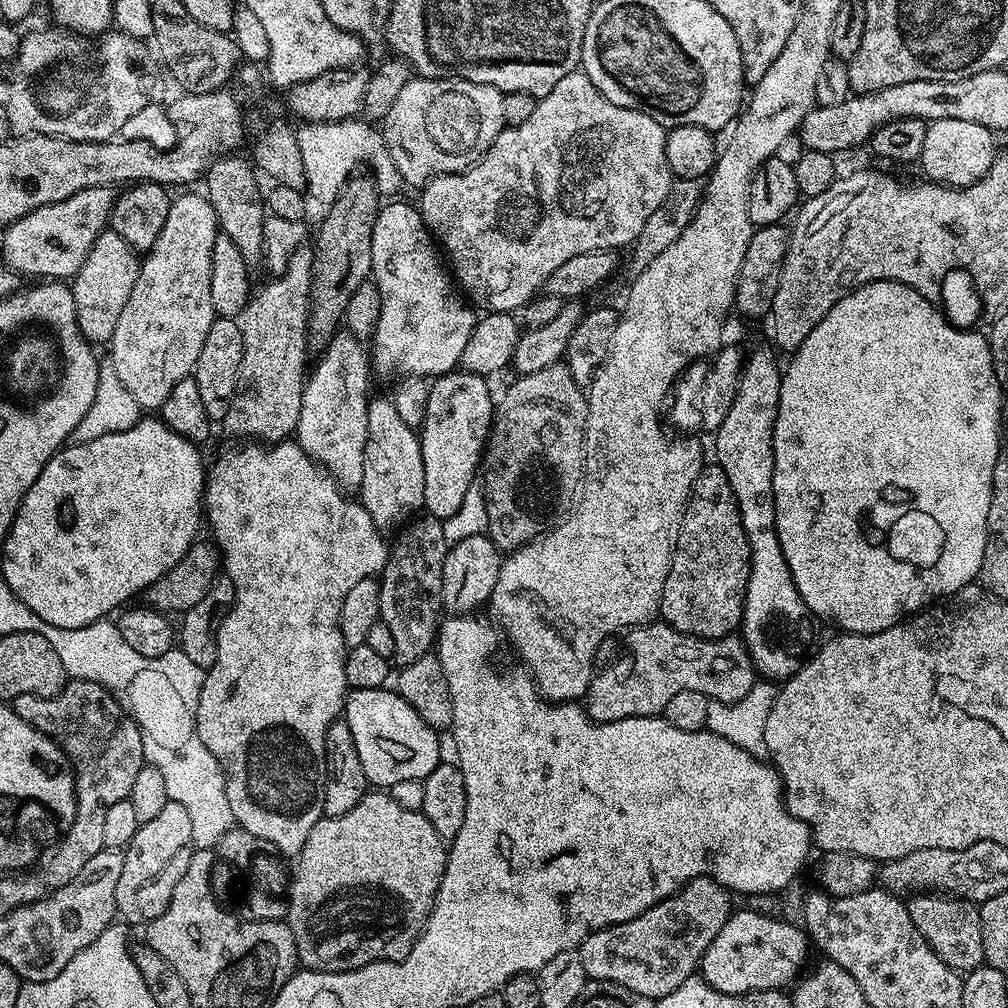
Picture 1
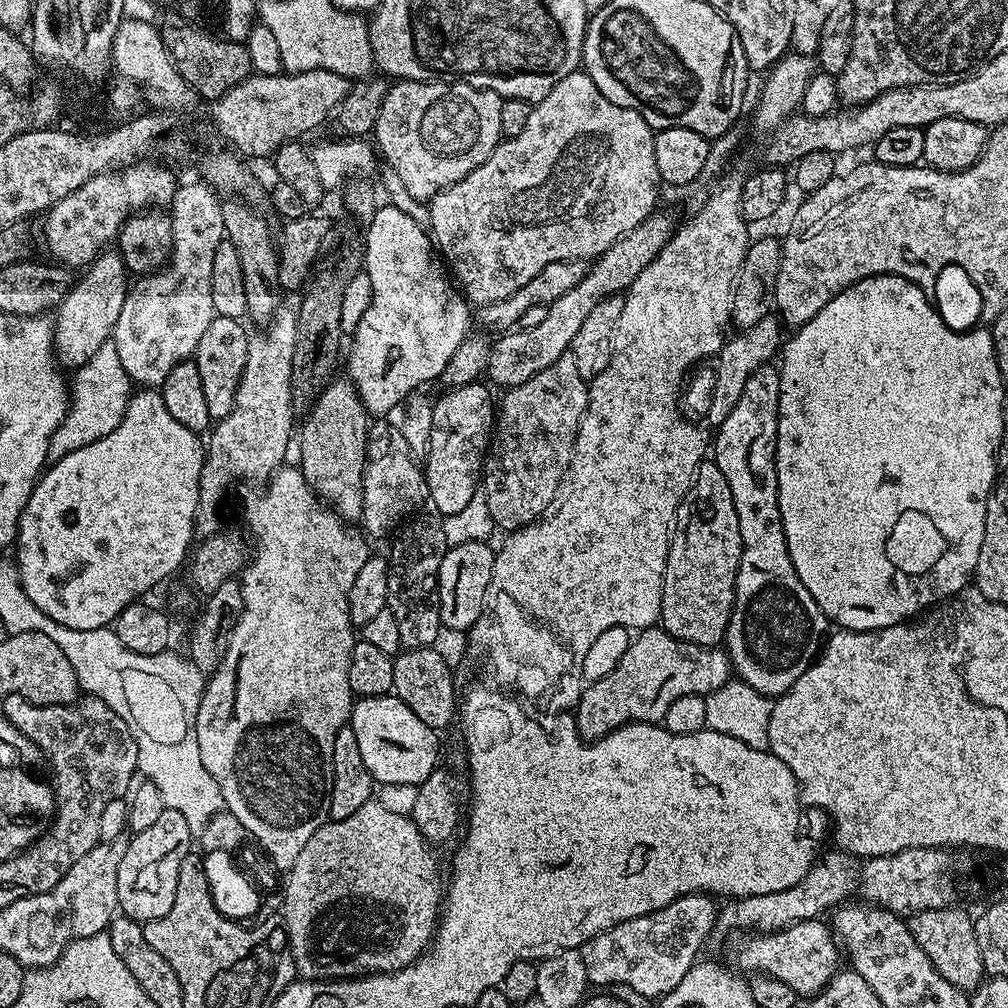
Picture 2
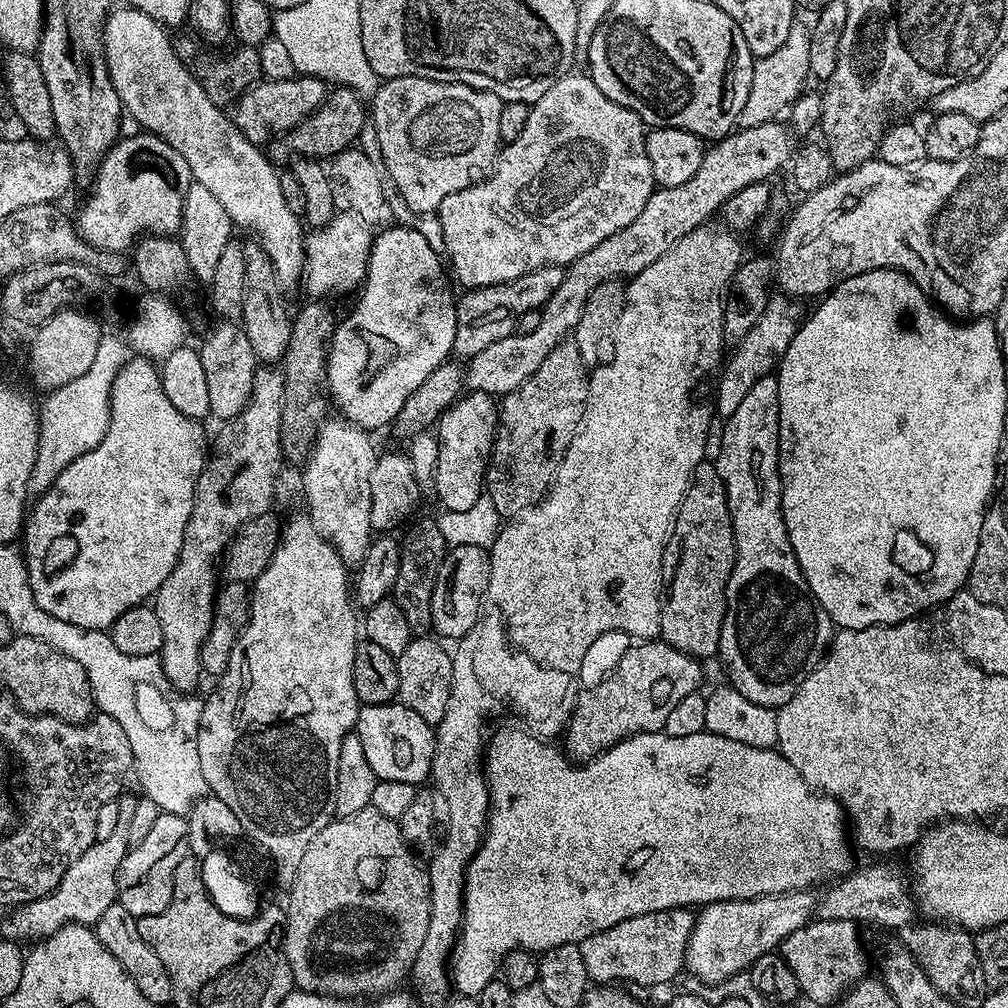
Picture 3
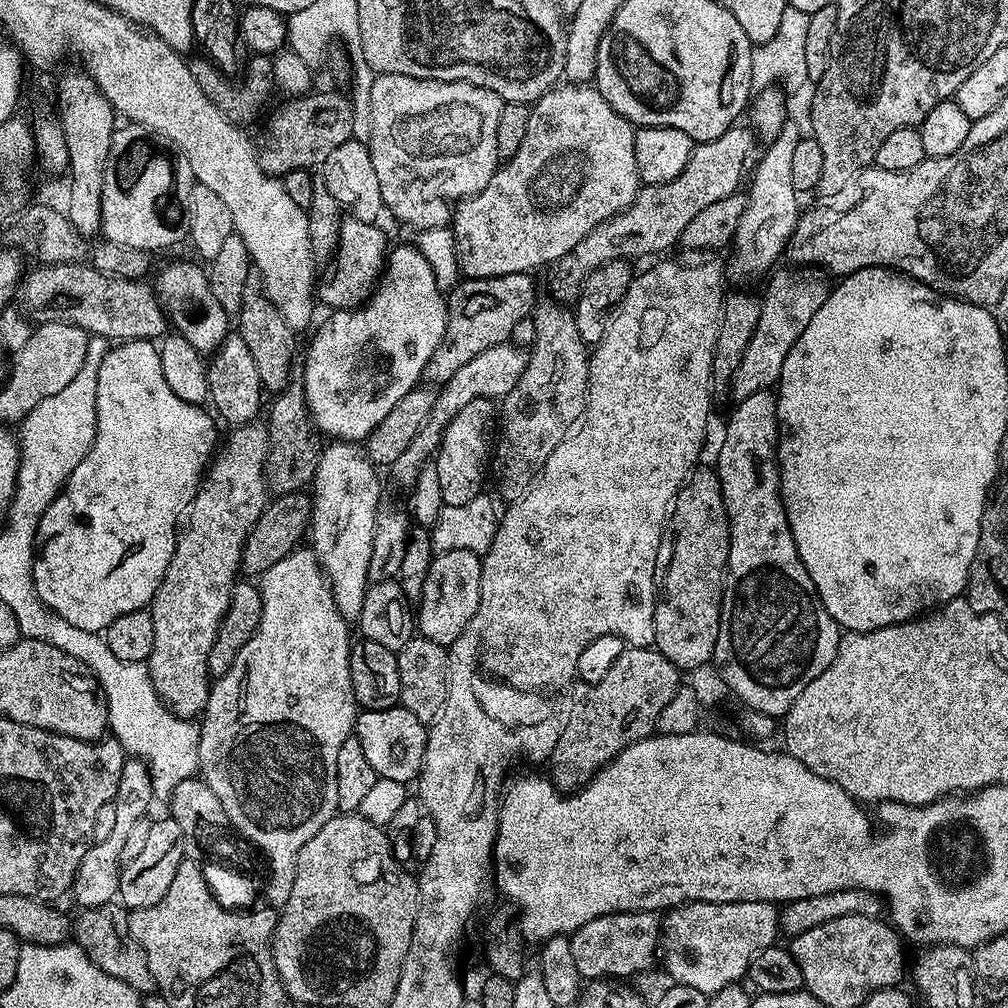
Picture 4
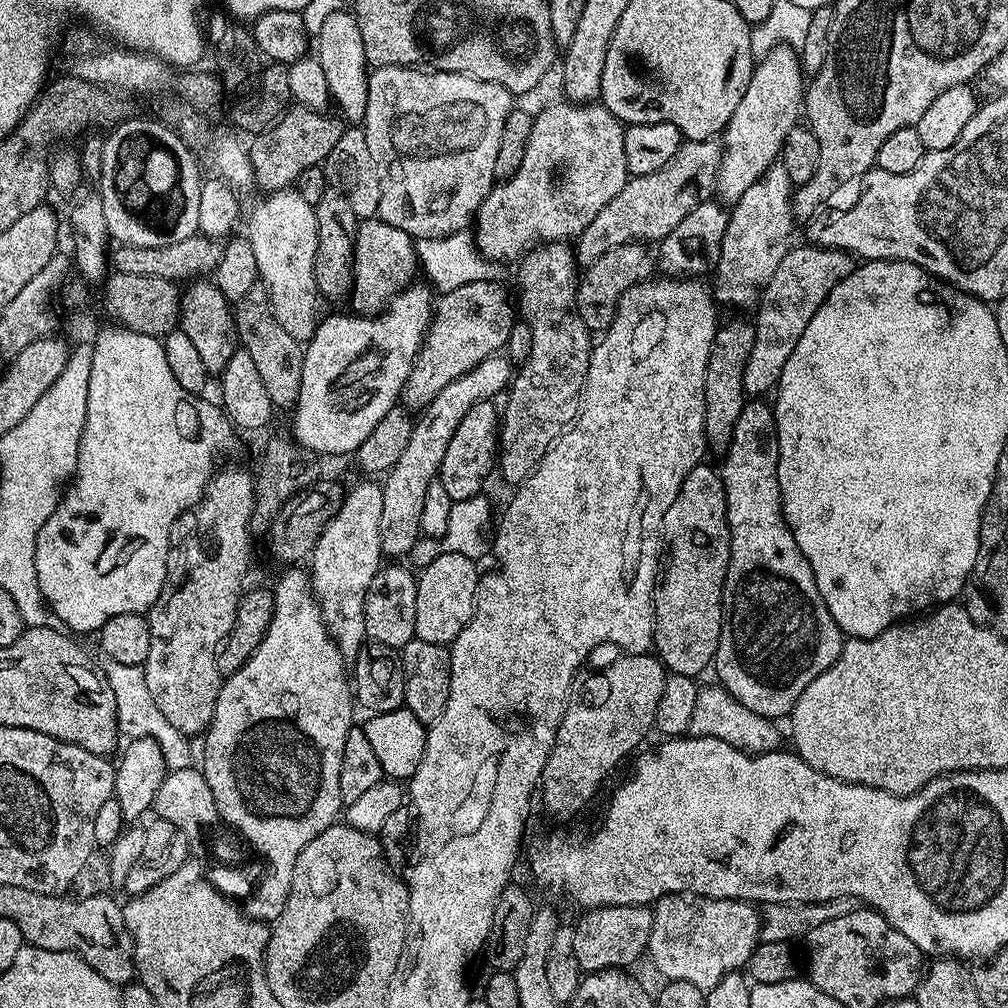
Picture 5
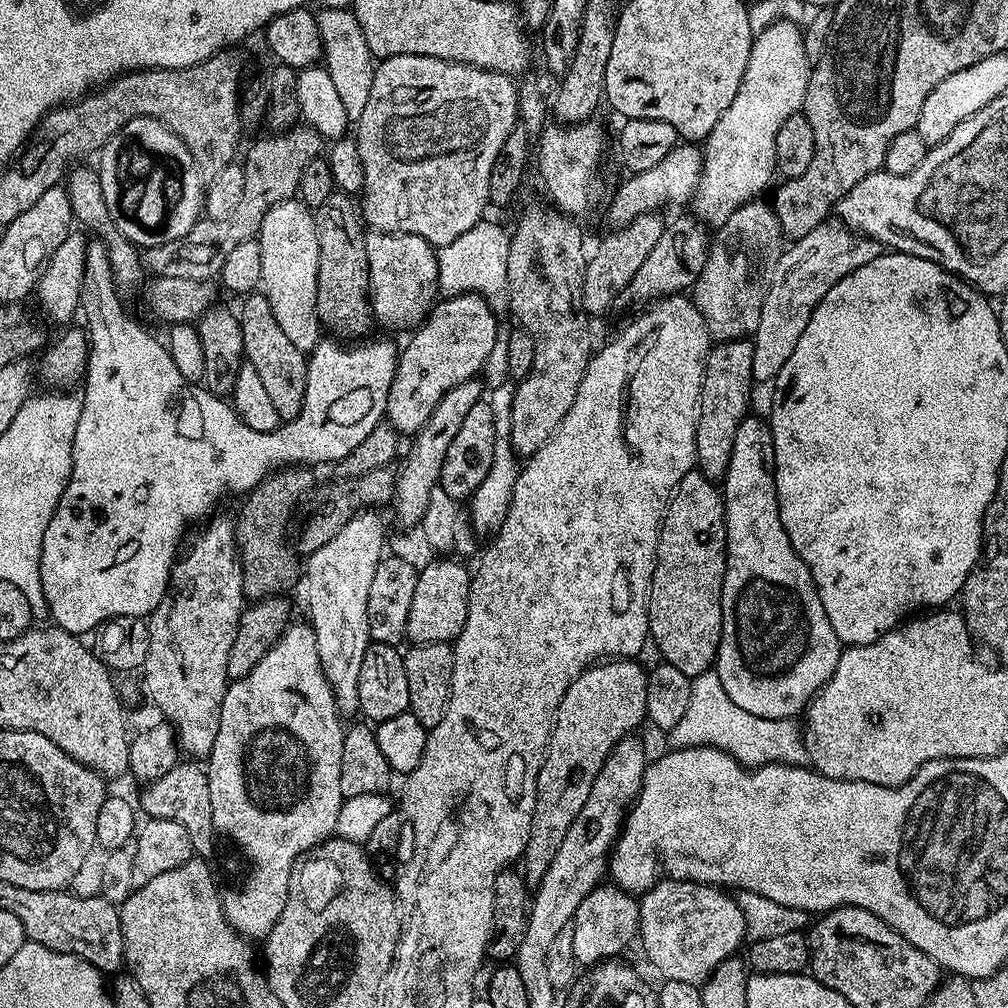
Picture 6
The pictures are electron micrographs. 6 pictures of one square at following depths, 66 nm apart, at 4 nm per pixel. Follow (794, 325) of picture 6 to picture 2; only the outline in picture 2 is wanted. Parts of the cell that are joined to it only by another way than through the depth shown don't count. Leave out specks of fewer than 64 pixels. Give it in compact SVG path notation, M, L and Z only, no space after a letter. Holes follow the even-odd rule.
M769 314L766 318L762 318L762 322L754 322L754 326L737 331L735 333L737 336L733 340L732 337L725 339L723 348L720 349L714 360L716 377L712 380L712 397L708 400L708 420L712 423L712 426L719 426L722 422L726 422L730 410L734 410L734 406L738 406L738 398L742 398L742 389L746 387L746 378L750 378L750 374L754 374L754 370L758 370L763 364L777 359L782 348L780 328L782 329L782 321L779 315Z

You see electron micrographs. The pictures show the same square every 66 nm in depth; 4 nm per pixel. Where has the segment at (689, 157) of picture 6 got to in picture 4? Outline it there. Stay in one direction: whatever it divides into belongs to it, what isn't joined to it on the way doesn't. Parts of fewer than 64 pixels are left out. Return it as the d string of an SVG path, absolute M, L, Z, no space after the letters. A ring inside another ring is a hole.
M748 126L740 127L730 127L718 138L697 143L690 154L690 162L686 162L686 170L682 170L682 174L678 174L678 178L665 184L650 184L641 187L640 193L632 200L630 207L619 212L617 216L611 216L594 230L590 230L590 234L586 234L586 238L582 238L582 242L578 242L578 246L574 246L574 250L570 250L570 254L557 260L554 265L556 278L552 284L552 292L550 292L551 299L557 302L571 301L579 293L586 278L590 278L590 274L594 274L594 270L598 270L610 262L615 260L632 262L635 261L635 256L652 256L655 252L666 251L671 244L675 245L679 241L682 230L686 230L686 226L690 226L694 214L702 214L702 210L706 210L706 206L714 206L714 202L718 202L722 198L737 195L739 188L736 187L740 183L742 183L741 185L745 183L746 177L753 171L758 160L758 148L756 152L758 137L755 131Z

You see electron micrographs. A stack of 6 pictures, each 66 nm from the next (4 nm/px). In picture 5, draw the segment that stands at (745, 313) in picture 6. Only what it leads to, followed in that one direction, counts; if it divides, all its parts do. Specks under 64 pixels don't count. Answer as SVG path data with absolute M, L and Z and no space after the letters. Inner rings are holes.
M777 162L731 205L728 213L726 234L722 238L720 257L714 269L714 299L717 305L729 304L732 308L755 309L760 302L760 293L774 278L778 262L786 258L792 240L792 193L794 185L786 174L783 163Z

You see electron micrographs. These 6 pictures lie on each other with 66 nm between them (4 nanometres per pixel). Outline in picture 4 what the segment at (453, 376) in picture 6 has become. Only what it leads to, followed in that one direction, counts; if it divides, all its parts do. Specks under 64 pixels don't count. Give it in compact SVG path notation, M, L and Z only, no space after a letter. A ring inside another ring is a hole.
M527 272L518 274L502 274L501 276L491 276L490 278L464 278L447 293L446 303L448 305L448 325L446 334L442 342L434 350L430 362L424 368L424 376L427 379L443 382L449 380L454 374L454 370L466 366L470 358L482 354L482 350L490 350L490 346L498 346L511 341L514 326L522 322L525 318L531 317L532 309L538 303L536 296L536 284L532 281L533 277Z

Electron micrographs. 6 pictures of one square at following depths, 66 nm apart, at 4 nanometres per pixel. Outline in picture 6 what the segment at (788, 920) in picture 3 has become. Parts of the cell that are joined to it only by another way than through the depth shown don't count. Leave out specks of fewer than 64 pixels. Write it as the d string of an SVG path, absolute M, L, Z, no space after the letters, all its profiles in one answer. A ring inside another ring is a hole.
M660 878L639 897L640 934L639 943L644 943L648 960L661 972L664 980L690 982L702 986L714 974L723 960L729 960L741 950L740 943L746 940L746 922L739 903L732 900L727 891L711 884L695 884L689 880Z

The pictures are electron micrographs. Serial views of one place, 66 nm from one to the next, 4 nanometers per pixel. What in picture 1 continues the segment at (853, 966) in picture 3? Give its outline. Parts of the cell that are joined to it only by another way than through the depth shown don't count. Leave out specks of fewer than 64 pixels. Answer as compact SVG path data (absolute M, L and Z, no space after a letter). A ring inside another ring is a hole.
M733 911L700 960L699 975L714 990L741 998L750 990L787 989L795 985L805 971L810 948L807 931L796 924L771 920L760 912Z

